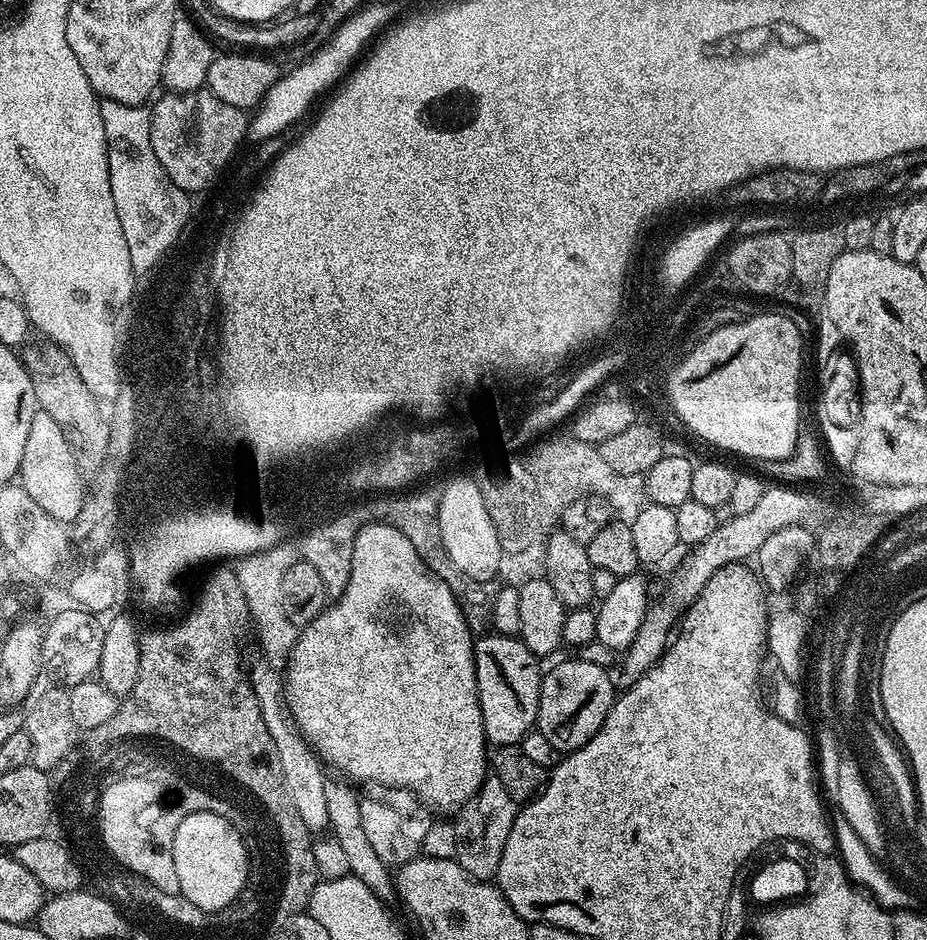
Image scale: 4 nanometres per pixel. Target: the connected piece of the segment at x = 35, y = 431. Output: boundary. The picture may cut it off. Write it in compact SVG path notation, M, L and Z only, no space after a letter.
M37 410L34 414L34 422L30 422L30 434L26 437L26 450L22 453L22 466L18 473L18 483L24 487L26 494L50 514L50 518L62 520L76 520L78 518L80 504L80 490L77 484L76 470L73 468L72 458L69 456L69 442L66 442L66 434L62 434L62 426L50 418L50 414Z

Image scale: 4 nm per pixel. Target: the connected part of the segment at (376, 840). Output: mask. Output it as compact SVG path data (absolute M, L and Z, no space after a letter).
M390 788L381 791L381 796L364 796L360 802L360 813L362 814L362 827L366 830L366 838L371 848L378 853L378 858L389 866L399 866L415 860L417 856L425 851L424 843L428 840L428 831L432 824L428 821L429 809L421 805L419 799L407 790Z

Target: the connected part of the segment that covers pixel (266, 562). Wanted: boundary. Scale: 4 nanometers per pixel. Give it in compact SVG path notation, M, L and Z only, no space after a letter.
M290 536L267 552L254 553L239 559L234 566L236 577L242 585L246 596L249 617L256 624L263 648L265 663L272 668L282 670L287 667L289 654L297 635L294 628L299 627L297 620L292 620L292 612L288 612L288 604L284 604L284 580L288 580L288 572L299 560L301 539Z

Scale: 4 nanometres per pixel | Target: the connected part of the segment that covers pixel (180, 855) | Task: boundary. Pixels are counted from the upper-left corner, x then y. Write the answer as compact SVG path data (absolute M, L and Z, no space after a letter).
M195 812L182 818L178 830L174 830L174 846L172 847L174 871L178 873L179 894L204 911L227 904L244 879L244 852L240 847L242 842L239 831L234 825L214 812Z

